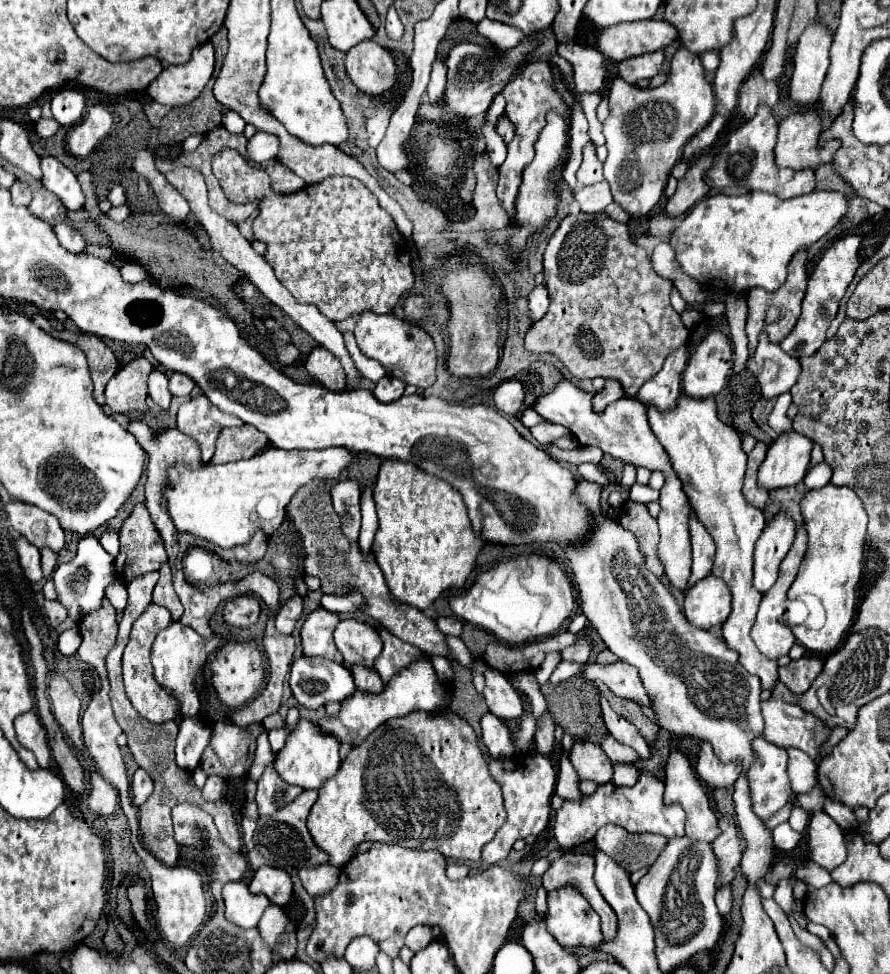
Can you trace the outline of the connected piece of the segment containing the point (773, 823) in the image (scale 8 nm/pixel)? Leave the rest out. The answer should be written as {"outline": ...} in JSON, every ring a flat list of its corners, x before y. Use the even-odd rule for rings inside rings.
{"outline":[[787,803,785,807,781,808,774,816,772,816,772,818,770,818,770,822,766,822,766,828,773,830,776,826,778,826,778,824,788,821,793,808,793,803]]}

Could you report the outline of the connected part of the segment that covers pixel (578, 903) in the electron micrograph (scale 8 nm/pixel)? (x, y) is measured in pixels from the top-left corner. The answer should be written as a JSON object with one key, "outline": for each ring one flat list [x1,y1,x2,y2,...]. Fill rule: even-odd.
{"outline":[[566,884,564,888,556,888,548,892,546,900,548,900,548,914,544,916,544,922,548,926,548,932,558,940,558,944,562,944,564,948,572,948,578,944,596,946,604,940,600,928,600,916,596,914,596,910,592,910,588,900,576,886]]}

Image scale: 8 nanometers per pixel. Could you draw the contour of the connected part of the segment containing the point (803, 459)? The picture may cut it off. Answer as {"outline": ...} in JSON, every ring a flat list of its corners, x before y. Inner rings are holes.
{"outline":[[798,432,778,436,760,466,758,486,764,490,778,490,792,488,802,482,806,470,810,468,810,450,812,440]]}

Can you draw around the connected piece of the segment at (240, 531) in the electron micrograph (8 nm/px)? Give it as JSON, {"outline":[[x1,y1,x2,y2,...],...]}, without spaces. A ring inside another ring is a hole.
{"outline":[[268,448,260,456,230,464,208,464,206,468,186,470,170,468,164,500,174,526,182,532,192,532,220,548,246,544,256,530,272,536,284,520,286,506,292,496,310,480,318,478,324,484,336,484,340,474,358,462,358,456,346,448,328,450,278,450]]}

